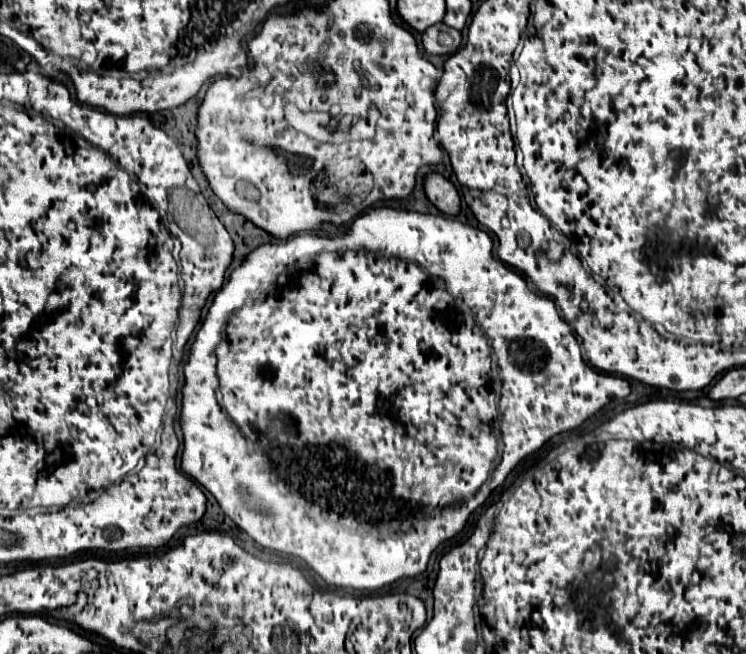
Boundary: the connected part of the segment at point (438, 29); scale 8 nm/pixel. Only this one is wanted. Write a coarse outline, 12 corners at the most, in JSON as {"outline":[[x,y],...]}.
{"outline":[[439,22],[423,32],[427,54],[459,50],[459,30]]}

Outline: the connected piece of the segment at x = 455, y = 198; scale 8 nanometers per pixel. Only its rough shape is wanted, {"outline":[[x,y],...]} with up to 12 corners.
{"outline":[[441,174],[425,180],[427,198],[447,216],[461,212],[455,186]]}

